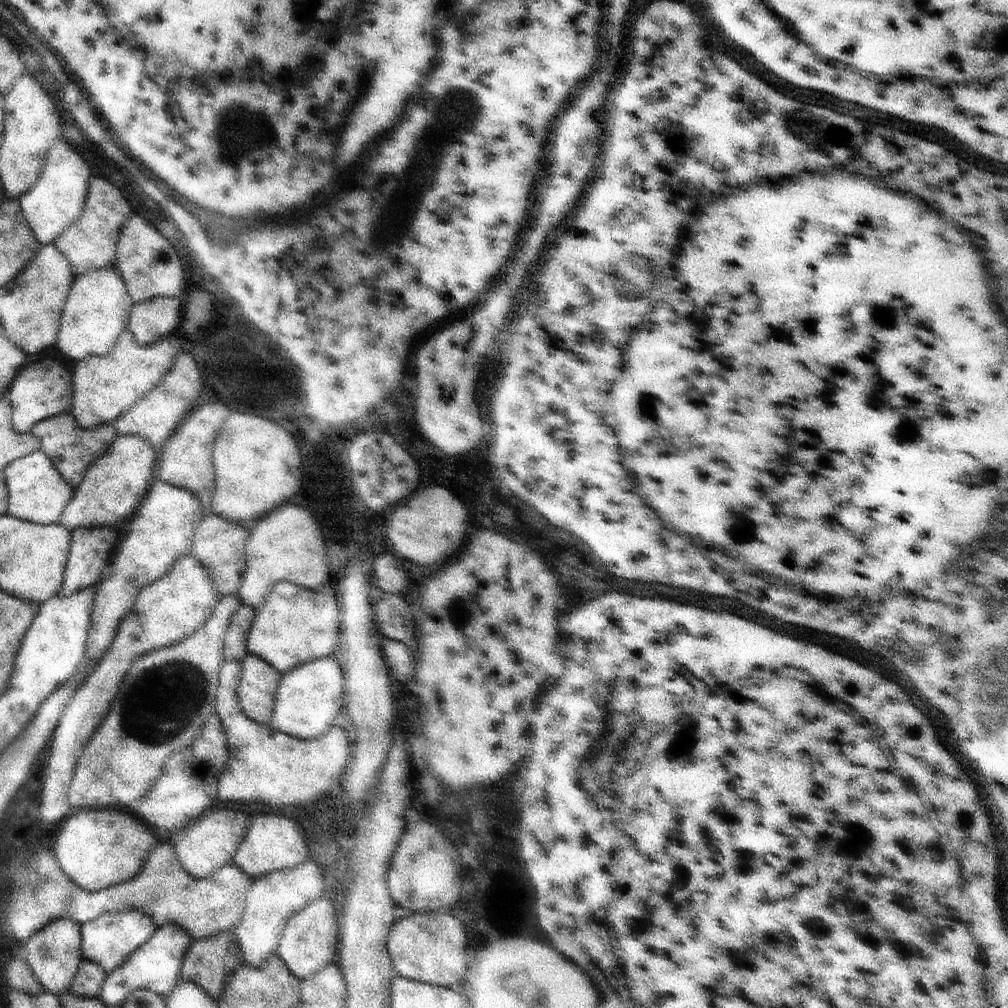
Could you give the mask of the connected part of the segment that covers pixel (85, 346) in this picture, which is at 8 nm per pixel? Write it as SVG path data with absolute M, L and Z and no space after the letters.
M112 268L92 270L86 272L84 276L76 276L72 296L68 296L68 308L64 312L64 328L60 328L60 344L58 344L58 350L62 350L66 358L80 362L90 354L106 356L114 348L118 334L128 324L128 310L132 306L122 279Z

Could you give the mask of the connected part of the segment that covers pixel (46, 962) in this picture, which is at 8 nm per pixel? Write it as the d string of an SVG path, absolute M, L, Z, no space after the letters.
M59 918L35 932L26 941L27 966L47 993L62 996L69 992L80 962L84 960L83 926L70 918Z

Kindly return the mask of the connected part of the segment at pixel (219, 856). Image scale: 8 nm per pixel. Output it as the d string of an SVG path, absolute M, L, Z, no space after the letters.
M212 808L208 814L190 822L184 828L182 836L176 840L175 851L183 869L191 877L207 879L210 875L214 876L225 864L232 863L234 854L248 832L251 819L242 812L234 812L228 808Z

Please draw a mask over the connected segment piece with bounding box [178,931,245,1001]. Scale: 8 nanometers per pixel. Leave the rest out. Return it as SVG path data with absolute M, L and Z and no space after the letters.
M234 931L230 932L232 934L228 934L228 936L224 936L223 932L222 934L207 936L204 940L191 941L191 945L183 961L178 986L192 982L192 984L196 984L196 986L202 988L215 1001L221 998L229 978L233 972L236 972L236 968L240 968L240 963L245 962L241 954L237 936Z

